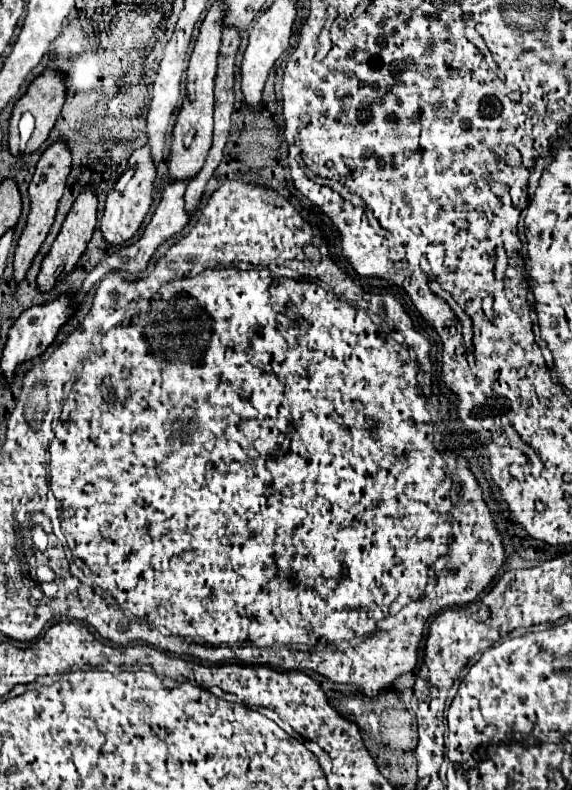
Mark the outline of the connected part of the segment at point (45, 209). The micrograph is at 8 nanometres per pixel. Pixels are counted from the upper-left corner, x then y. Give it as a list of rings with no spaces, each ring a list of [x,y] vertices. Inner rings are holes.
[[[63,140],[51,144],[39,158],[37,162],[37,170],[33,174],[33,180],[29,184],[29,202],[31,202],[31,210],[29,210],[29,216],[27,216],[27,224],[25,224],[25,230],[19,238],[19,244],[17,244],[17,250],[15,250],[15,260],[13,260],[13,276],[15,276],[15,282],[17,286],[25,280],[25,274],[33,262],[33,258],[37,256],[41,244],[45,242],[47,234],[49,234],[49,228],[55,220],[55,210],[57,210],[57,204],[63,196],[63,190],[65,190],[65,182],[67,182],[67,176],[71,172],[71,152],[67,148],[67,144]]]

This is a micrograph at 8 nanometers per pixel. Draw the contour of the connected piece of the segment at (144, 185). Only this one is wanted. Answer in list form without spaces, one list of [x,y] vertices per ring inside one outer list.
[[[143,146],[139,150],[135,150],[129,158],[129,164],[135,166],[135,174],[133,178],[129,180],[127,188],[125,190],[111,190],[107,194],[107,202],[105,202],[105,212],[103,212],[103,218],[101,218],[101,234],[103,234],[103,240],[111,246],[121,246],[123,242],[131,240],[135,236],[135,232],[139,230],[139,226],[143,224],[143,218],[145,214],[149,212],[149,206],[151,206],[151,194],[153,194],[153,182],[155,182],[155,176],[157,176],[157,170],[155,170],[155,164],[149,156],[149,148]]]

